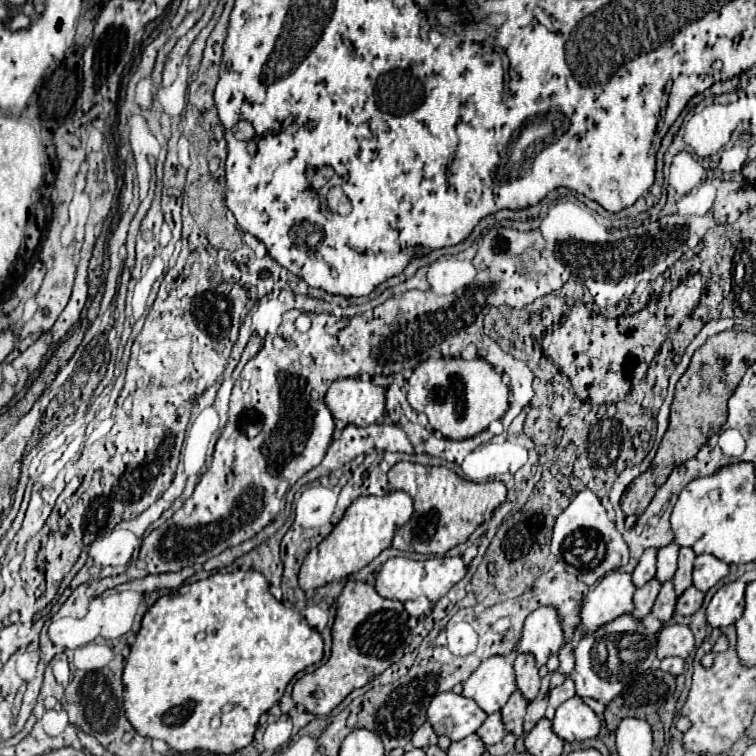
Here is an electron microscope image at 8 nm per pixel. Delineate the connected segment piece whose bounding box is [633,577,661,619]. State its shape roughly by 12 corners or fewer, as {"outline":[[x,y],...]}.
{"outline":[[653,577],[635,593],[637,619],[649,615],[661,581]]}

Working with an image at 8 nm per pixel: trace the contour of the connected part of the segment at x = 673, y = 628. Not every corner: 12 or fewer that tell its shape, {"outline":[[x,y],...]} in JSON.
{"outline":[[687,625],[663,627],[657,657],[683,657],[695,649]]}

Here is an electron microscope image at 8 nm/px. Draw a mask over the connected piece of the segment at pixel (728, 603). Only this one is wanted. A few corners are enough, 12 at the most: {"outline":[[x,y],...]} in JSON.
{"outline":[[725,583],[707,605],[707,623],[727,627],[745,609],[745,583]]}

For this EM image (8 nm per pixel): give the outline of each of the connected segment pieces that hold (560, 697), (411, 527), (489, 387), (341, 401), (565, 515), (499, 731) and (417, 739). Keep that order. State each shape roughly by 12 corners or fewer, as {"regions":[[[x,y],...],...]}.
{"regions":[[[567,677],[551,691],[545,717],[575,695],[575,683]],[[395,463],[391,489],[413,517],[393,547],[445,555],[465,543],[507,495],[447,467]],[[427,359],[407,399],[449,439],[501,419],[509,387],[485,359]],[[367,373],[337,379],[325,405],[344,425],[385,415],[385,389]],[[593,491],[557,517],[551,553],[593,585],[629,547]],[[501,711],[491,713],[477,729],[485,745],[505,737]],[[429,721],[413,735],[415,747],[429,747],[437,743],[437,735]]]}

